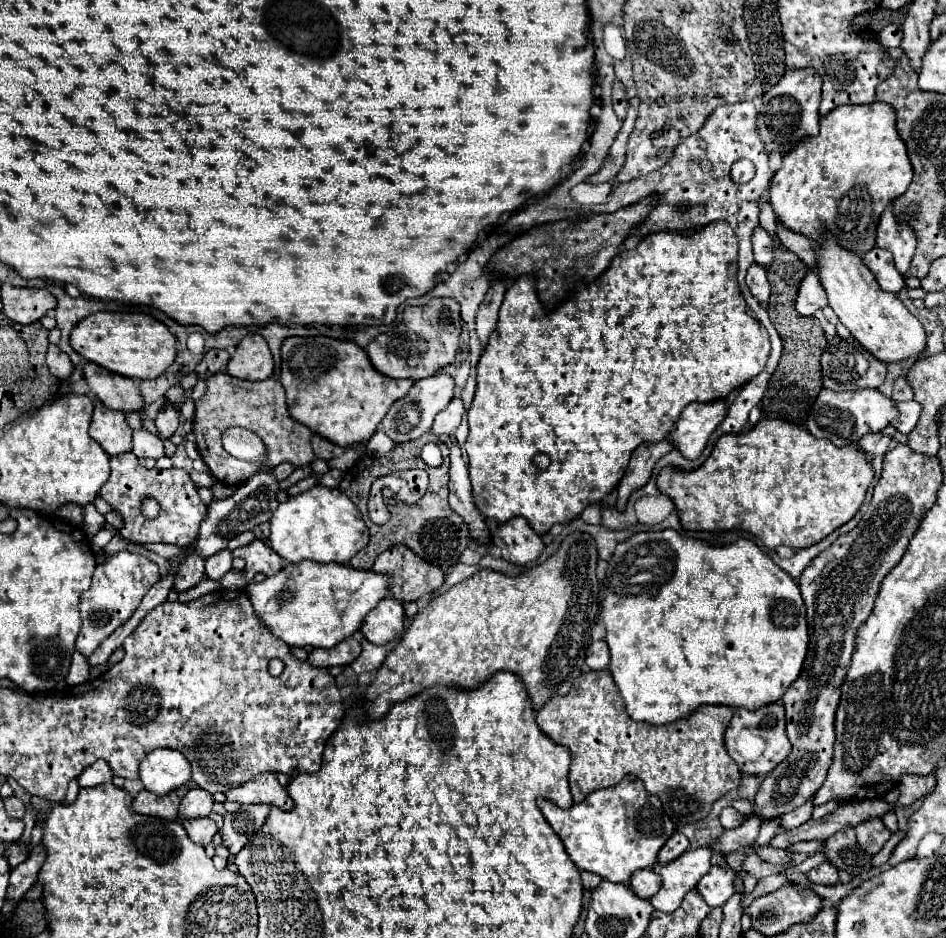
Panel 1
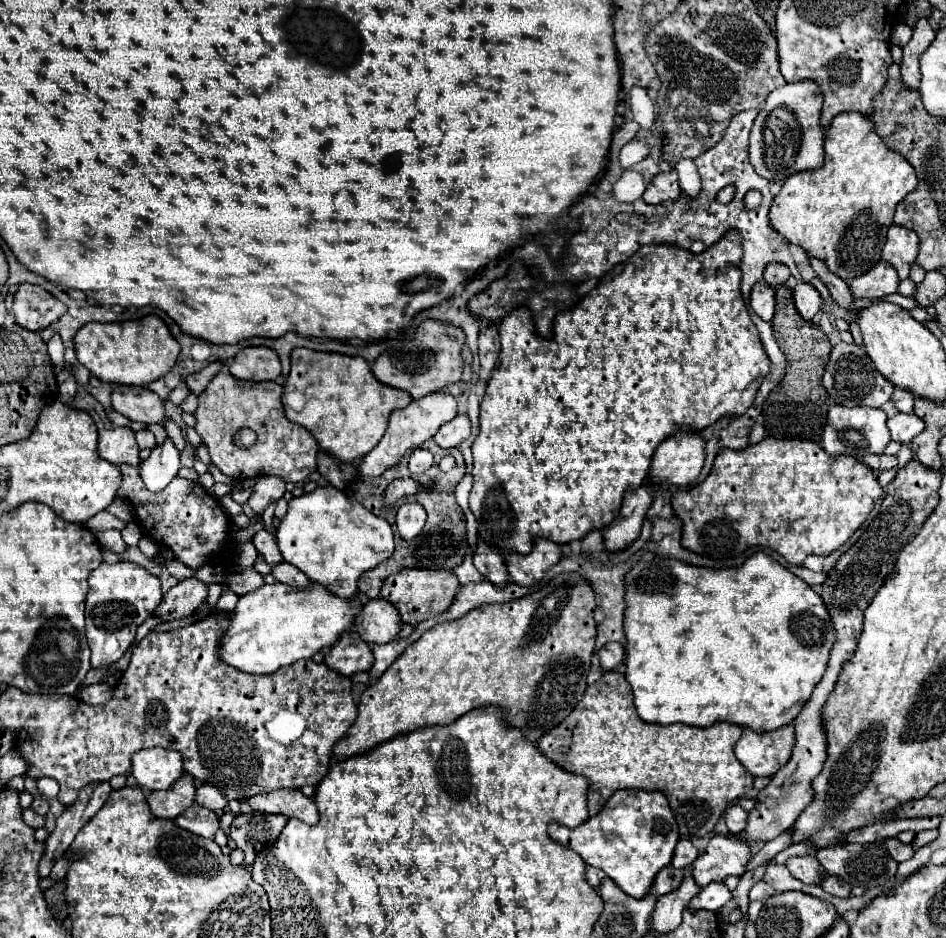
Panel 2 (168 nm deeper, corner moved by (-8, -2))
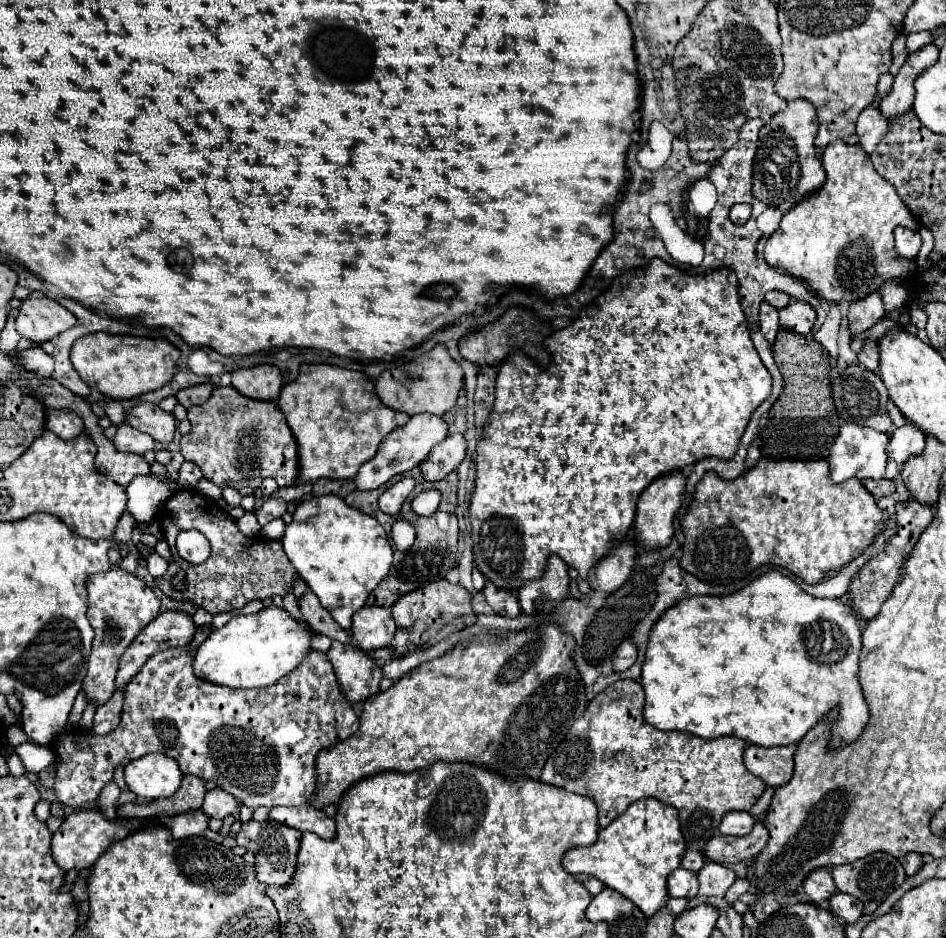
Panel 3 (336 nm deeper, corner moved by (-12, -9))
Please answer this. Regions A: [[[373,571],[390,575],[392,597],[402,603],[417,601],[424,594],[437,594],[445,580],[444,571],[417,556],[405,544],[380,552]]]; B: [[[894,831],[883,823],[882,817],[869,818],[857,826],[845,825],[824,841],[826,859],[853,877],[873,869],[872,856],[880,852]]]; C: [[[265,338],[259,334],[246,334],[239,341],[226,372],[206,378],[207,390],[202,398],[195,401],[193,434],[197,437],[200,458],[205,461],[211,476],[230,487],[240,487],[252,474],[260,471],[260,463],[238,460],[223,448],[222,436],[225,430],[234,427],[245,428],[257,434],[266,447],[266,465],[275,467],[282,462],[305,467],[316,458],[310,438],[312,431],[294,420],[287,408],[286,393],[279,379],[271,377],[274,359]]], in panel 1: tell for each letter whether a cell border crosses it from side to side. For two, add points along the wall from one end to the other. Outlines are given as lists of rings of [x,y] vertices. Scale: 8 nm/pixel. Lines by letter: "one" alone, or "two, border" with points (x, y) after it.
A: one
B: two, border (855, 827), (856, 843), (871, 856)
C: two, border (226, 370), (233, 377), (250, 381), (270, 377)

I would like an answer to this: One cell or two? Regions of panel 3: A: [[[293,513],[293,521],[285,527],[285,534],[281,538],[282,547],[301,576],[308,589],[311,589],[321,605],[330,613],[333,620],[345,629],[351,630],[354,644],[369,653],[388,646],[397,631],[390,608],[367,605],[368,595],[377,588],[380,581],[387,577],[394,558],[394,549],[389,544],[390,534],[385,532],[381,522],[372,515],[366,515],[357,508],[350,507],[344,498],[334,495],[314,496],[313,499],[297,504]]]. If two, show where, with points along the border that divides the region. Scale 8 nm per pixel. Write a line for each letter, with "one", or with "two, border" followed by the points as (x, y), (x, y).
A: two, border (366, 604), (361, 606), (352, 615), (350, 629)

